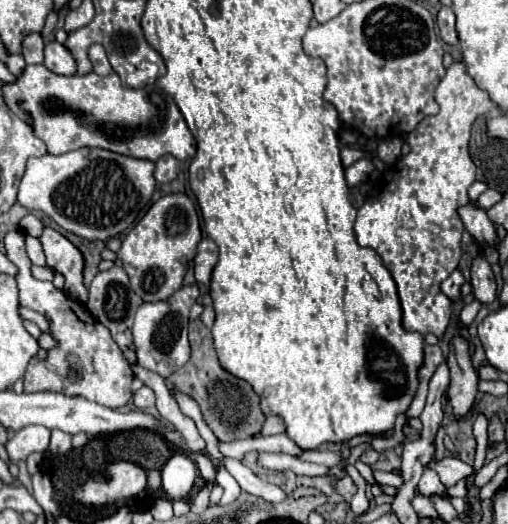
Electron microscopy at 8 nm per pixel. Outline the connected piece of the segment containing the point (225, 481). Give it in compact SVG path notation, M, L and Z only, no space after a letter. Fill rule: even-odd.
M221 467L221 471L217 473L217 479L215 479L221 487L223 487L223 497L221 497L221 505L229 505L231 501L235 501L237 499L237 495L239 495L239 485L237 485L237 481L225 471L225 467Z

